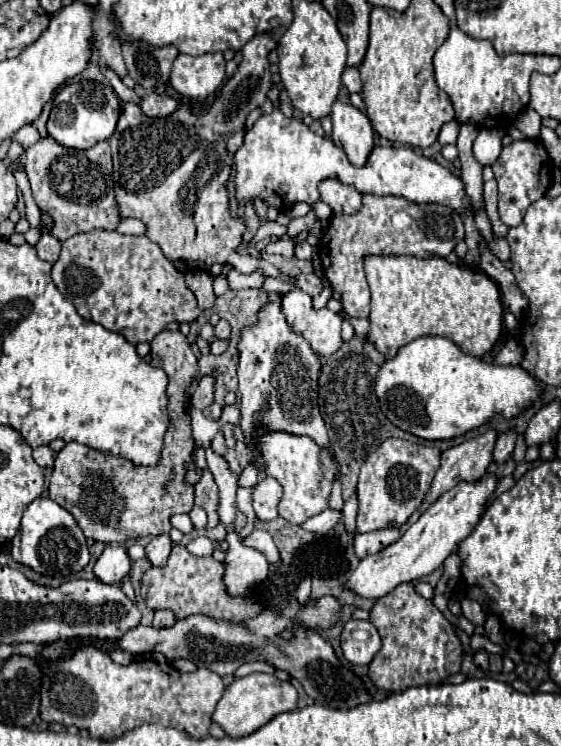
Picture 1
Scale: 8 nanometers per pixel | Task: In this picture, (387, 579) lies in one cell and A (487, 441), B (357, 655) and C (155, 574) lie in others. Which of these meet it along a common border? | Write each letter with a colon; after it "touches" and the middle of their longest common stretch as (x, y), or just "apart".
A: touches (447, 491)
B: apart
C: apart

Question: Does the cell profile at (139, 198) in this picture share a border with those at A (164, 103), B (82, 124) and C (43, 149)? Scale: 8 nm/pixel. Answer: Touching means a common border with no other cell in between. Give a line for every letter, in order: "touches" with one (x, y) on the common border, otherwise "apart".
A: touches (157, 117)
B: touches (116, 122)
C: touches (112, 180)

